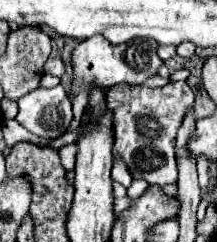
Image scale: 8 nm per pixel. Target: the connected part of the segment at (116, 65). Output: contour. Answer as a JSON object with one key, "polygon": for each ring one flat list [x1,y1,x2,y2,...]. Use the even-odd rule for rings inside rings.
{"polygon":[[93,36,83,40,75,50,73,50,73,66,75,66,75,76,73,76,73,112,75,112,75,122,81,118,81,112,85,110,89,90,93,86,99,88,111,88,115,84,143,84,147,78,157,76,159,68,163,66,163,60,157,56,157,42,151,38,135,38,133,42,125,44,111,44,105,42,101,36]]}

